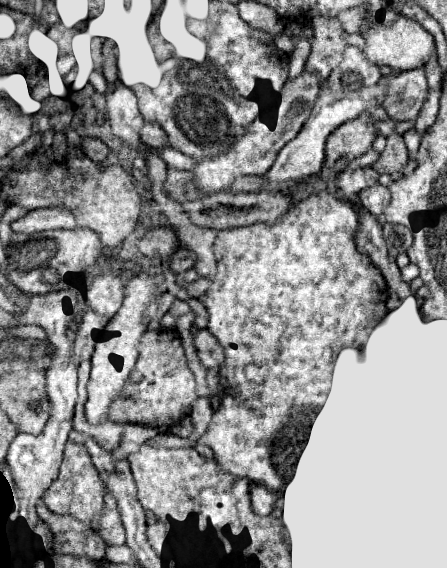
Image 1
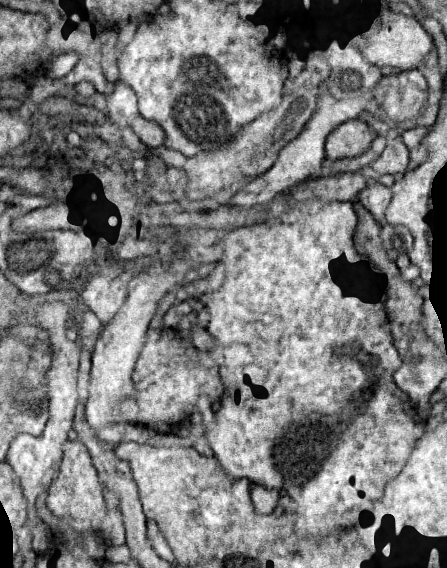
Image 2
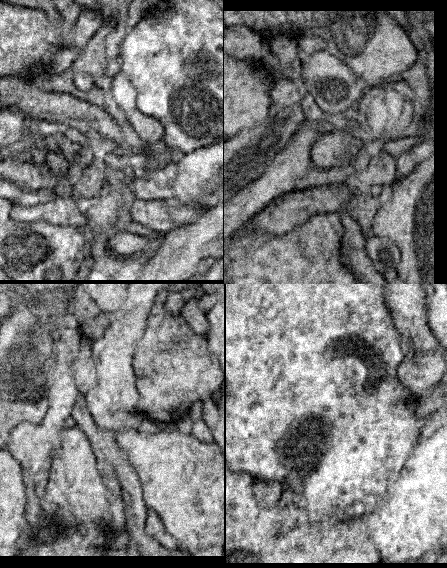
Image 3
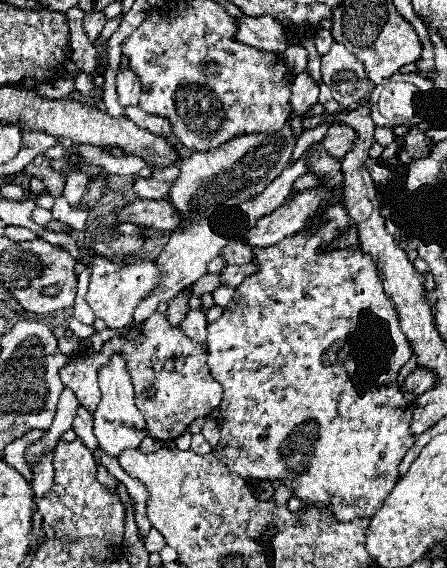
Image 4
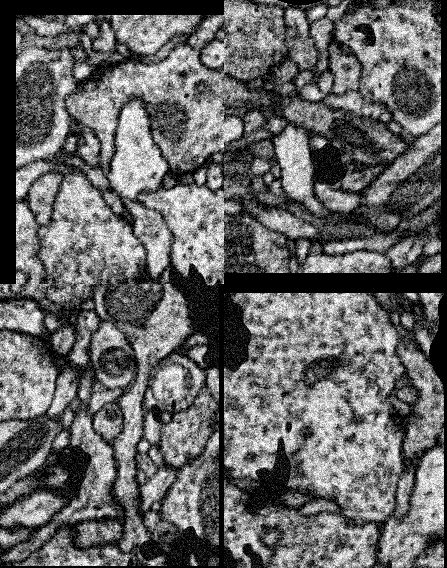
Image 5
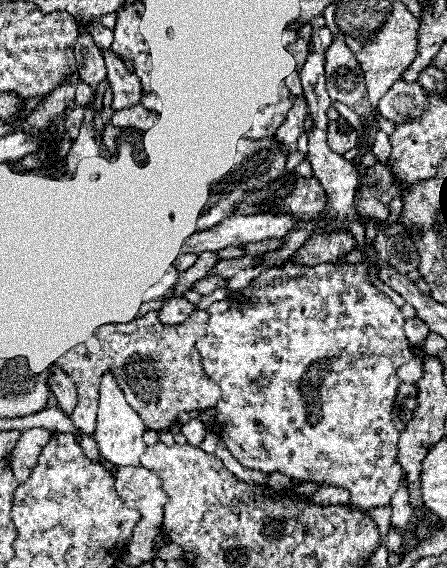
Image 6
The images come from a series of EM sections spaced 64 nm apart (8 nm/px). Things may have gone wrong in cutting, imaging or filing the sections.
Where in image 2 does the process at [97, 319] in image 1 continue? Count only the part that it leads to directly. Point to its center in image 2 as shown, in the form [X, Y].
[91, 326]

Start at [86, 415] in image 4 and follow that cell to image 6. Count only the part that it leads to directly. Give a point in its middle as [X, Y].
[61, 386]

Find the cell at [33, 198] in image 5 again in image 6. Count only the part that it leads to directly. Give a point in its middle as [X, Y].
[24, 458]

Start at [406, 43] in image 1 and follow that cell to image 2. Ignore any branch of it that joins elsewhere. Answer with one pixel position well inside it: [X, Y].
[386, 38]

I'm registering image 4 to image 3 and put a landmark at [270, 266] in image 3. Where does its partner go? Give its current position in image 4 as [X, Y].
[283, 262]

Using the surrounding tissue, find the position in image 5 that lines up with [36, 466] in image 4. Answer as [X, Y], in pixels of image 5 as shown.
[40, 199]

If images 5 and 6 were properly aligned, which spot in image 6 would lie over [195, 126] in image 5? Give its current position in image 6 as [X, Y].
[164, 383]

